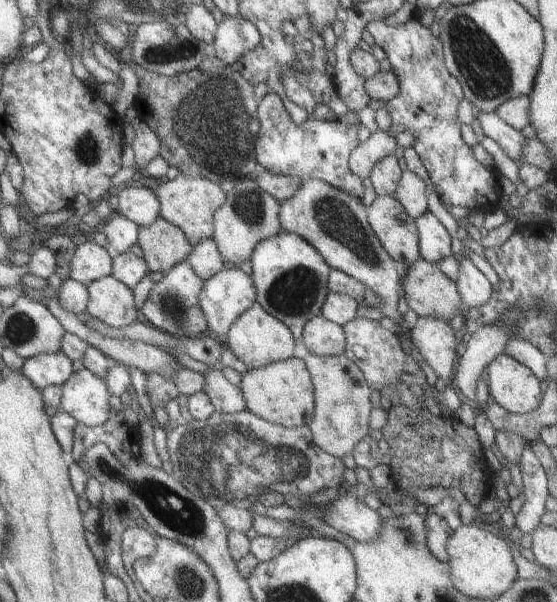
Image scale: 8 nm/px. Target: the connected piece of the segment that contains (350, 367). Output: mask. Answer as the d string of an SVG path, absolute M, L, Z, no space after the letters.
M297 341L293 355L302 359L313 385L313 413L307 423L316 447L340 459L369 432L369 413L372 393L362 372L343 355L317 356Z

